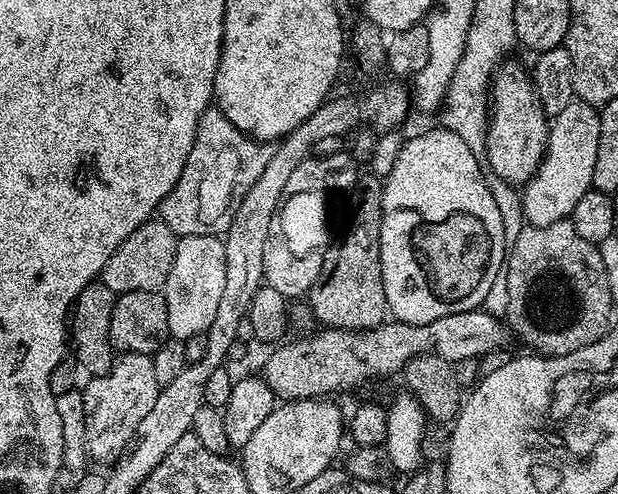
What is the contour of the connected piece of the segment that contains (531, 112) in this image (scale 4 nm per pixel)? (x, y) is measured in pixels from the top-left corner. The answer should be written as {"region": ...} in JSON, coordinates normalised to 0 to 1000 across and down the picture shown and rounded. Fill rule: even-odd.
{"region":[[[816,121],[794,160],[785,334],[817,370],[846,379],[883,314],[888,239],[866,188],[861,150],[827,121]]]}

